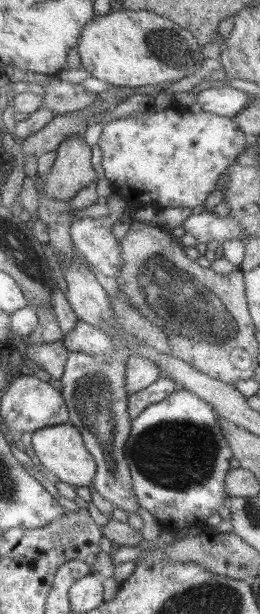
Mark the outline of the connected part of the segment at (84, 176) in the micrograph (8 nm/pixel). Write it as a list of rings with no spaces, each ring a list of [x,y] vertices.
[[[79,135],[69,136],[69,138],[59,142],[59,146],[55,148],[55,160],[49,172],[43,176],[42,192],[51,199],[69,203],[69,200],[77,192],[80,192],[87,184],[97,180],[89,161],[90,158],[91,147]]]

